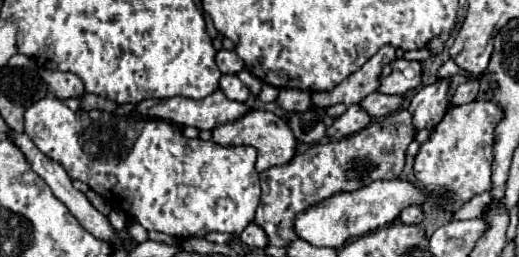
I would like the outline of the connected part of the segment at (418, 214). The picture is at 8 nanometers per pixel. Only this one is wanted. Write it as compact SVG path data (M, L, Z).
M408 205L406 209L402 209L400 213L400 221L406 223L406 225L412 225L412 223L420 223L424 219L424 213L420 211L418 205Z

